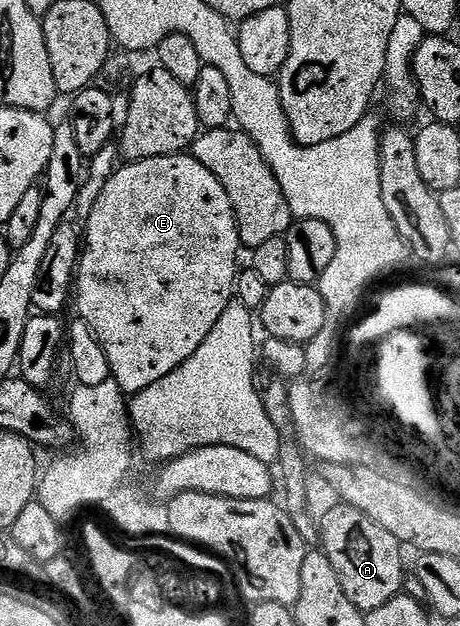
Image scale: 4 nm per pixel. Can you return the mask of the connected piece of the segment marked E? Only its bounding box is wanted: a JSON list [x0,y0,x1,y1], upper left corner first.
[75,154,243,394]

